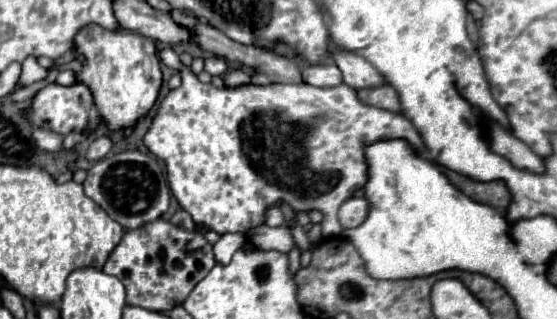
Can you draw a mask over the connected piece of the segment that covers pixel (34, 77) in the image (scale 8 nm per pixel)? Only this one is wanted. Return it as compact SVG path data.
M28 56L24 62L22 62L22 74L20 74L20 84L22 86L30 86L42 78L46 78L48 70L42 68L36 60L36 56Z

